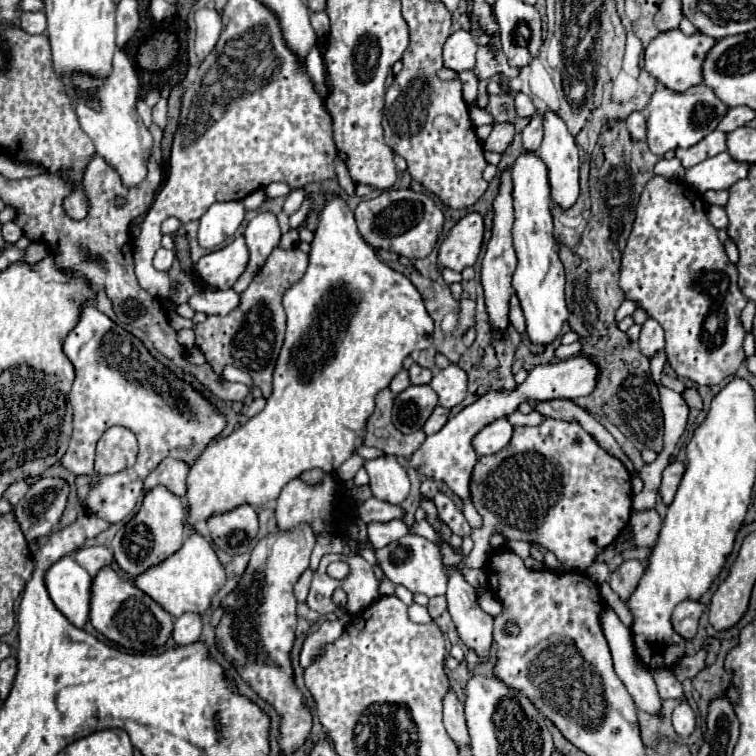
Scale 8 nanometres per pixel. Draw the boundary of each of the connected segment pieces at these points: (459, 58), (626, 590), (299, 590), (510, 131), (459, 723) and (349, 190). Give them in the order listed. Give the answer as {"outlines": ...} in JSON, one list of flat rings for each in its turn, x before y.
{"outlines":[[[456,31,448,37,444,45,444,67,454,71,466,71,474,69,476,63,476,49,472,35,468,31]],[[626,559,616,571,610,573,610,587,620,595,622,601,630,597,638,579,642,577,642,571,644,571,644,565,638,559]],[[308,567,308,569,300,575,300,579,296,581,296,585,294,585,294,595,296,595,298,601,304,601,304,599,306,599,306,595,308,595,308,587,310,587,310,581,312,581,312,569]],[[510,121,496,123,490,137,484,141,484,149,504,153,510,147,512,139,514,139,514,123,510,123]],[[448,691,444,697,444,725,450,739,458,745,458,749,468,747,468,727,464,719,464,705,456,699,454,691]],[[336,159,336,179,338,179,340,187,346,191,346,195,354,195,356,185,352,183,352,179,350,179,350,175,348,175,346,165,344,165,342,161,338,161,338,159]]]}

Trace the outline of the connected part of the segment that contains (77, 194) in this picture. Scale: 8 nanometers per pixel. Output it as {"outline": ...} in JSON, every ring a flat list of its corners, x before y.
{"outline":[[76,187,76,189,70,193,70,197,66,197,64,209,66,209,66,213,68,213,72,219,82,219,82,217,86,217,88,205,86,205,86,197,84,197,84,193,82,193,80,187]]}

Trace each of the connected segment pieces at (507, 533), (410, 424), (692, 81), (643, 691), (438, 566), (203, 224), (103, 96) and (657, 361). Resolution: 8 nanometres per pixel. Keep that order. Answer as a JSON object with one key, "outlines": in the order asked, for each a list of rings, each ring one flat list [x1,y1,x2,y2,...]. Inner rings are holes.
{"outlines":[[[550,417,538,427,516,427,512,441,502,451,480,457,472,473,470,491,472,503,482,515,484,525,472,529,470,537,474,539,474,549,464,561,468,569,486,563,490,555,490,535,500,533,504,539,520,539,552,551,568,571,586,571,596,553,608,547,624,531,632,513,632,487,626,467,616,457,608,455,590,433,578,427,578,423]],[[410,385,394,401,394,427,400,433,420,431,438,405,438,395,430,385]],[[670,29,664,33,658,33,658,37,646,47,644,51,644,69,656,77,662,85,674,89,674,91,686,91,688,87,694,87,704,81,702,77,702,65,708,55,708,51,716,45,716,39,704,33,684,35,680,29]],[[606,607,600,613,600,625,602,625,604,637,610,645,616,675,626,685,636,707,646,713,658,713,662,699,658,697,656,683,654,683,650,671,638,667,638,663,636,663,630,629,620,621,620,617,610,607]],[[404,535,402,539,382,547,382,549,374,549,374,545,370,541,358,541,360,549,372,549,376,553,376,559,384,571,384,575,394,581,396,585,404,585,406,589,410,589,412,593,424,593,428,597,436,597,436,595,446,595,446,573,442,567,442,557,438,555,438,547,418,535]],[[240,201,214,203,200,219,198,243,204,249,214,249,216,245,234,235,234,231,240,227,244,219,244,213,246,209]],[[116,49,112,71,106,77,94,77,90,73,76,71,70,75,72,107,78,115,82,131,94,141,96,151,120,173,122,181,132,187,138,185,146,175,146,159,152,149,152,135,144,127,142,119,136,113,136,101,140,97,140,79,134,71,132,61,122,49],[88,101,96,101,100,109,92,109]],[[656,351,650,359,650,365,652,365,652,377,656,379,656,383,660,381,660,375,662,375,662,367,666,363,666,353,664,351]]]}

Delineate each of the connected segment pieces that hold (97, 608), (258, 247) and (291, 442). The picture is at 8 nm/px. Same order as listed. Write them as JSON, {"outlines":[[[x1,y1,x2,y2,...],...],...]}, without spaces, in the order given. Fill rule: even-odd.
{"outlines":[[[104,565,94,577,90,587,90,623,96,631,106,635,110,641,126,649,134,649,138,653,146,653,154,647,160,647,168,641,172,633,172,615,166,613,160,605,154,603,144,591,134,587,132,583,124,581,112,567],[142,603,142,615,140,615]],[[266,211,266,213,258,213,246,227,244,231,244,239,246,239,246,247,250,251,250,261,246,271,240,275,240,279,234,283,234,291,242,293,250,281,254,279,254,275,262,269,262,265,266,263,268,255,272,253,272,249,278,245,280,241,280,227,278,221,274,217,274,213]],[[328,197,326,205,322,207,322,211,318,213,320,217,320,223,316,227,316,237,312,241,312,251,310,251,310,265,304,273,304,277,294,285,290,287,286,293,284,293,284,309,286,309,286,315,288,315,288,329,286,329,286,341,284,341,284,347,280,351,280,357,278,357,278,363,276,363,276,369,274,369,274,389,272,389,272,395,268,397,268,403,266,407,254,415,248,423,244,423,238,431,234,431,232,435,228,437,222,437,222,439,216,439,212,441,206,451,202,451,202,455,194,461,194,465,190,467,190,473,188,473,188,481,186,481,186,525,190,529,194,529,200,521,208,521,210,517,214,515,222,515,222,513,228,513,240,505,252,505,252,507,260,507,268,501,274,501,282,487,296,479,302,471,308,471,308,469,324,469,326,473,334,473,362,443,364,443,364,433,366,433,366,423,368,423,368,417,374,413,374,397,378,391,382,391,384,387,390,385,390,381,394,379,394,375,402,369,402,361,412,353,412,351,422,351,422,349,428,349,432,345,432,333,434,333,434,321,430,317,430,313,426,311,426,305,424,305,424,299,420,295,420,291,412,285,412,281,394,271,392,267,388,267,386,263,382,263,376,255,376,251,360,237,358,233,358,227,356,227,356,221,354,221,354,213,348,209,346,201,342,201,340,197]]]}

